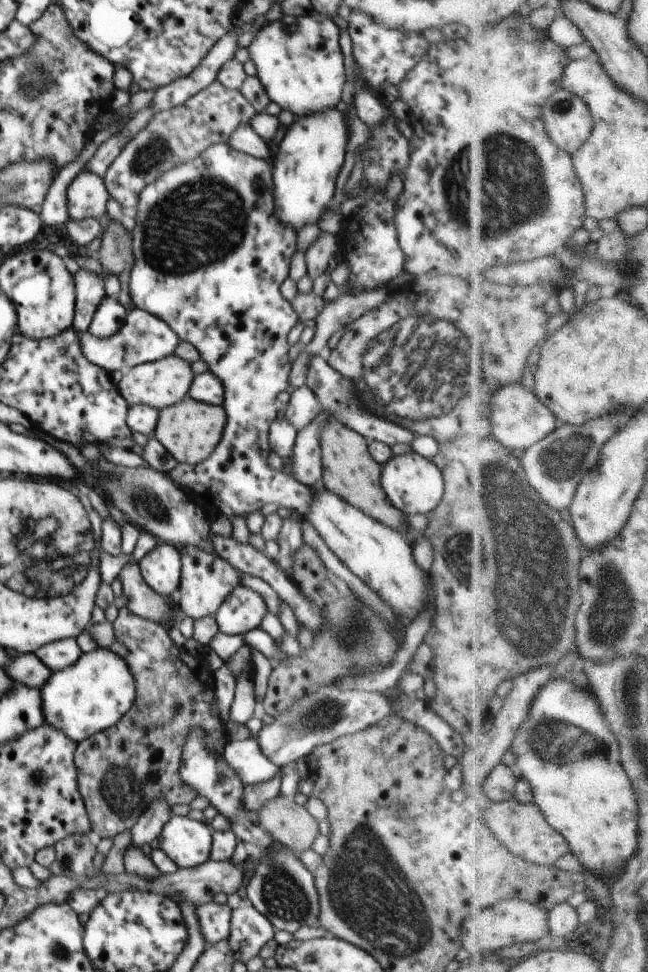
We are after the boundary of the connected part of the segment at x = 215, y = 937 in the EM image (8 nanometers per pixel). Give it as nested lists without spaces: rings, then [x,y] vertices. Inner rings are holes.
[[[212,901],[210,904],[197,906],[196,916],[206,947],[226,940],[230,936],[231,907],[227,904],[216,904]]]

